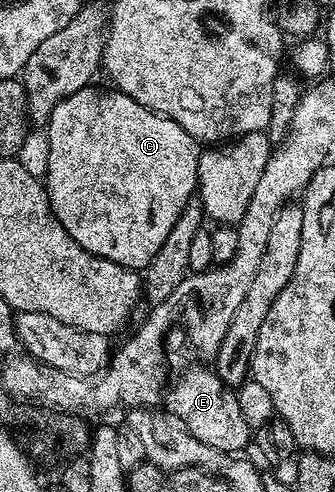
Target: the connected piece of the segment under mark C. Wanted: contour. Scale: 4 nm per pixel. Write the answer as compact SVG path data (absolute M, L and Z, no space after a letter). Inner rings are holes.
M90 85L79 89L79 93L71 93L59 105L55 105L55 113L51 113L47 124L47 134L51 153L47 157L47 173L43 177L45 192L49 195L49 204L53 210L53 215L67 229L67 233L87 253L103 257L107 261L115 261L124 267L134 269L144 269L148 266L156 255L162 254L166 250L165 242L169 239L169 234L177 227L177 222L181 219L181 214L185 211L185 206L189 203L189 198L194 198L197 190L197 174L199 173L199 157L203 150L202 144L197 142L187 129L183 129L175 121L168 119L166 115L157 115L151 109L139 105L131 97L127 97L123 92L116 89L100 91L97 85Z

